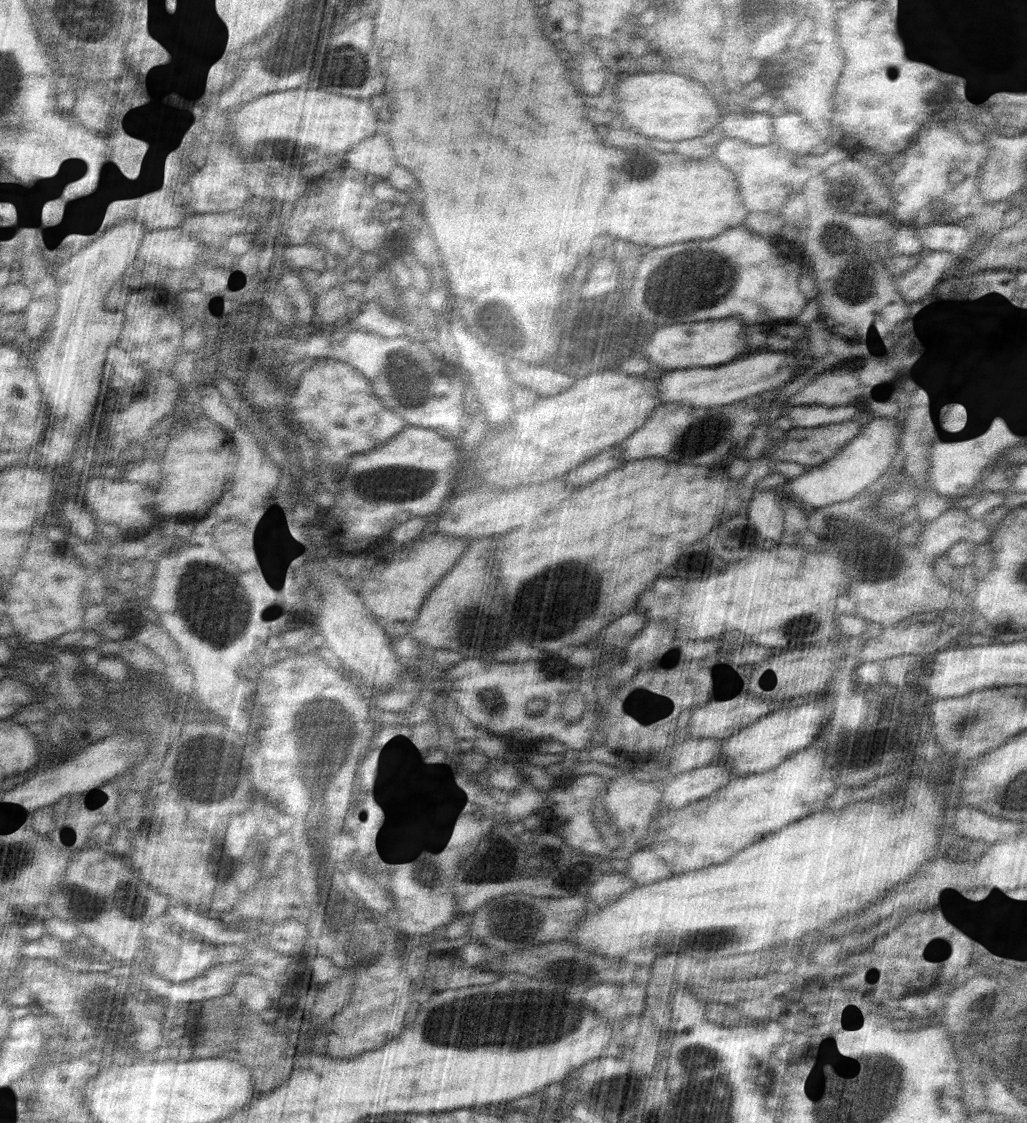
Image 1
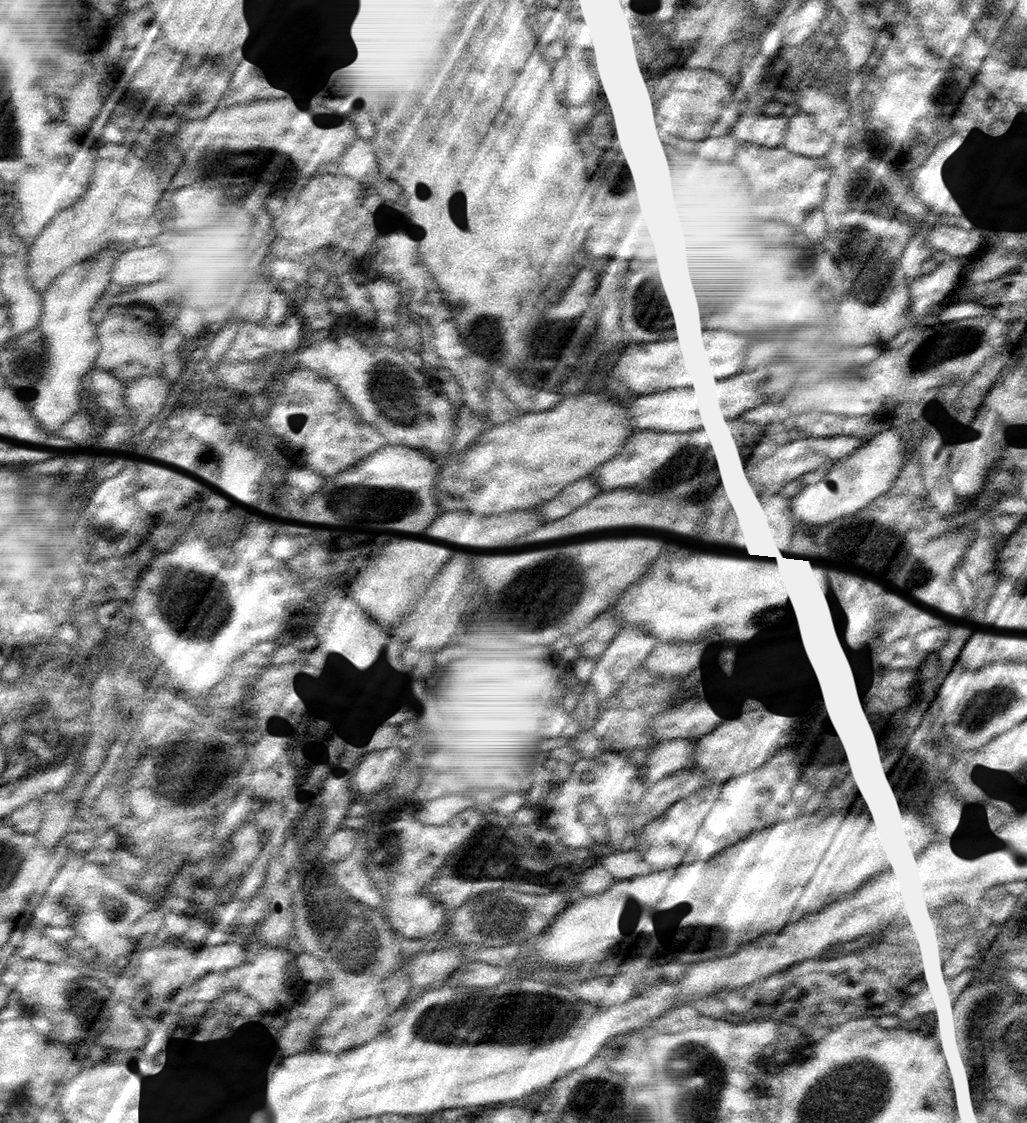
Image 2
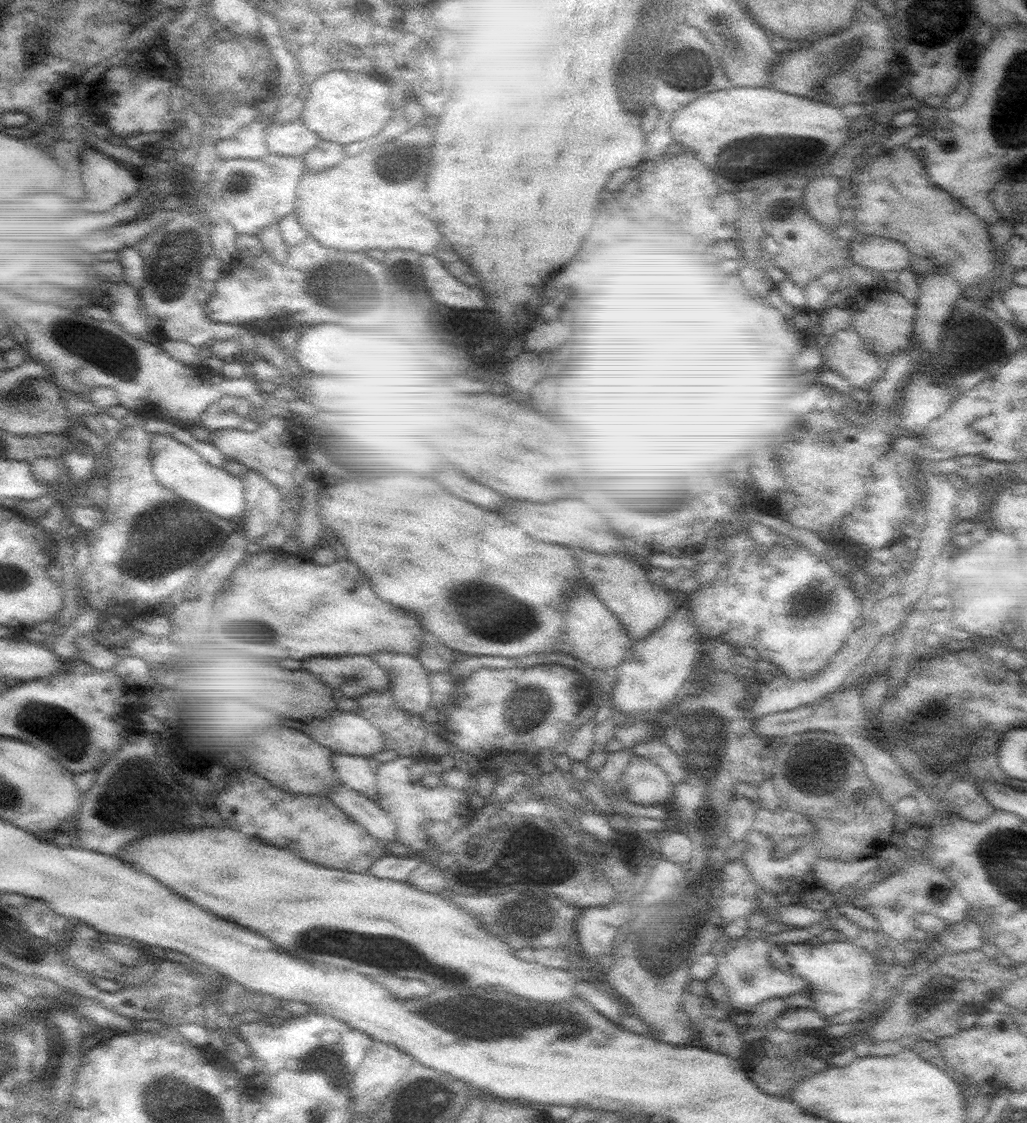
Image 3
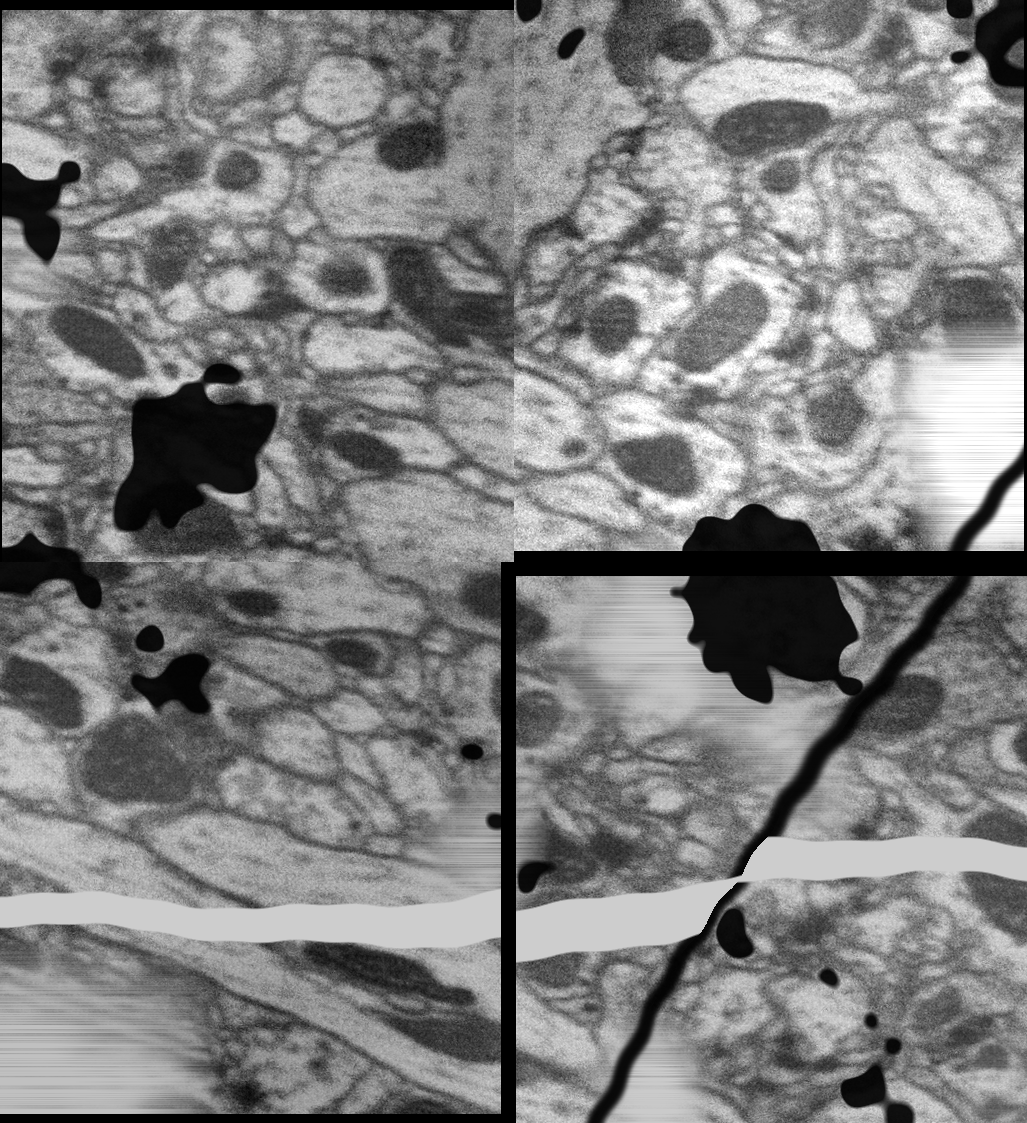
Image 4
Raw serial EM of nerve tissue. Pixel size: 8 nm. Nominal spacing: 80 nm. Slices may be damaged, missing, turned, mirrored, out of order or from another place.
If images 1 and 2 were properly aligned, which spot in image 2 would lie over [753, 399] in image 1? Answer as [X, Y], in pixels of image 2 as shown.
[762, 410]

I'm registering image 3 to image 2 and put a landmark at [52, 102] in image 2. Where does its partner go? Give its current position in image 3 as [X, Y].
[962, 91]

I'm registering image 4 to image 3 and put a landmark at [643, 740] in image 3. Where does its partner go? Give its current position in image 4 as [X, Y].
[660, 750]

